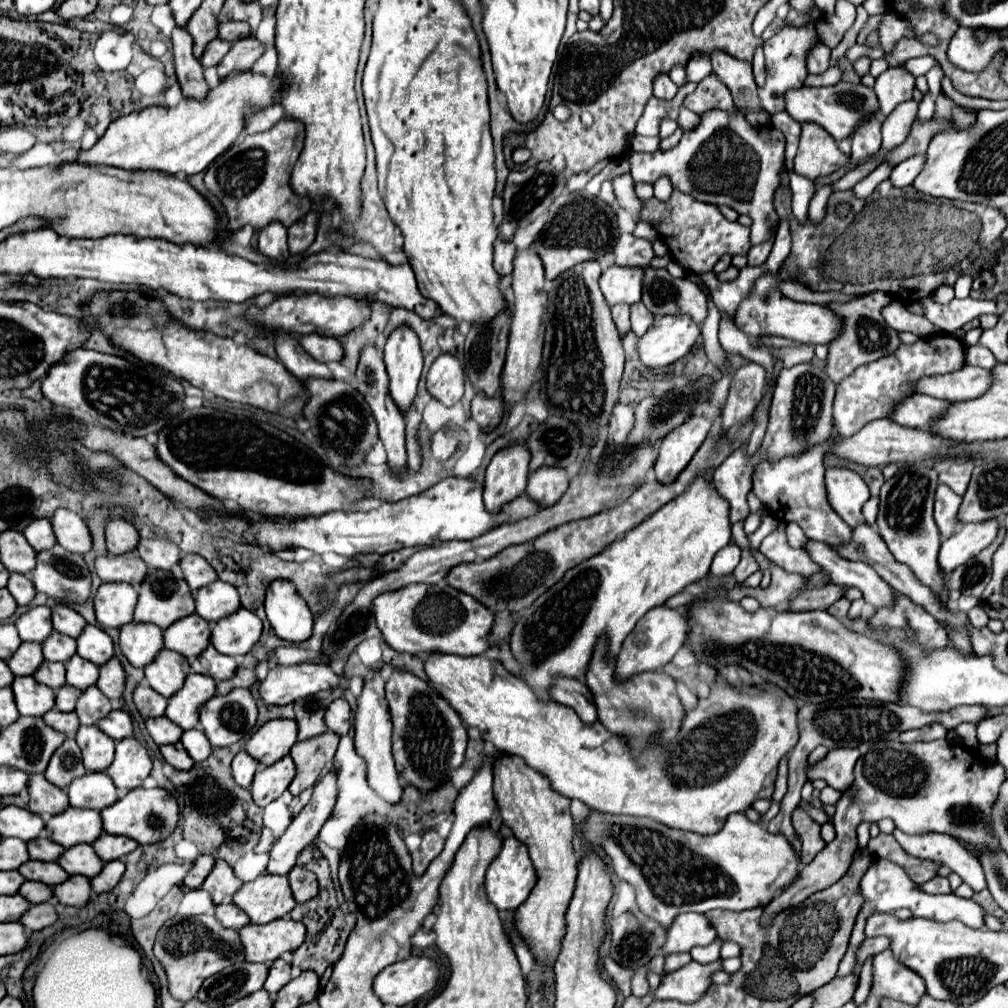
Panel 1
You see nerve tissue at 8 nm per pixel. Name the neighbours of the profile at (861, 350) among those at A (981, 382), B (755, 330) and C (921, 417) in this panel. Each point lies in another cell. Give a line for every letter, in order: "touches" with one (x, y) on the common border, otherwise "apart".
A: apart
B: touches (840, 321)
C: apart

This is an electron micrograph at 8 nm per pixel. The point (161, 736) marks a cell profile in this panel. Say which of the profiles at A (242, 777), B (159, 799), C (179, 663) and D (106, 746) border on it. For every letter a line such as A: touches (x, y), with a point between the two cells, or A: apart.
A: apart
B: apart
C: apart
D: apart

